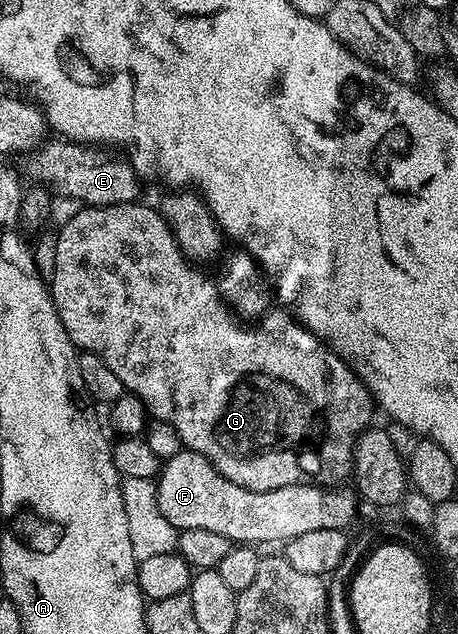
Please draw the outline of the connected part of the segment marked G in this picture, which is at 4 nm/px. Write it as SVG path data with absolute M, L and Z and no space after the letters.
M141 201L125 202L115 206L83 206L82 210L60 226L56 238L55 274L48 285L50 297L58 310L60 320L79 351L95 354L112 368L120 380L123 391L132 393L146 406L151 419L167 422L176 428L183 447L204 456L232 484L249 490L275 490L297 482L309 482L315 486L337 487L351 477L354 464L354 443L359 434L371 425L370 417L376 414L376 403L370 396L370 389L356 376L356 372L345 360L331 350L322 339L316 337L307 326L303 326L289 310L271 308L257 319L256 324L247 324L227 306L218 294L218 284L205 274L189 258L182 255L174 234L168 228L161 213Z

